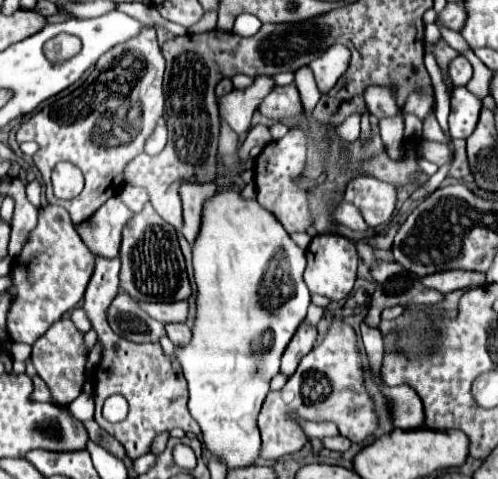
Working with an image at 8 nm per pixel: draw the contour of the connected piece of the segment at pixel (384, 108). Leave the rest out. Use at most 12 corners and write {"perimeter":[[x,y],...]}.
{"perimeter":[[368,85],[364,101],[378,119],[400,111],[394,89]]}

